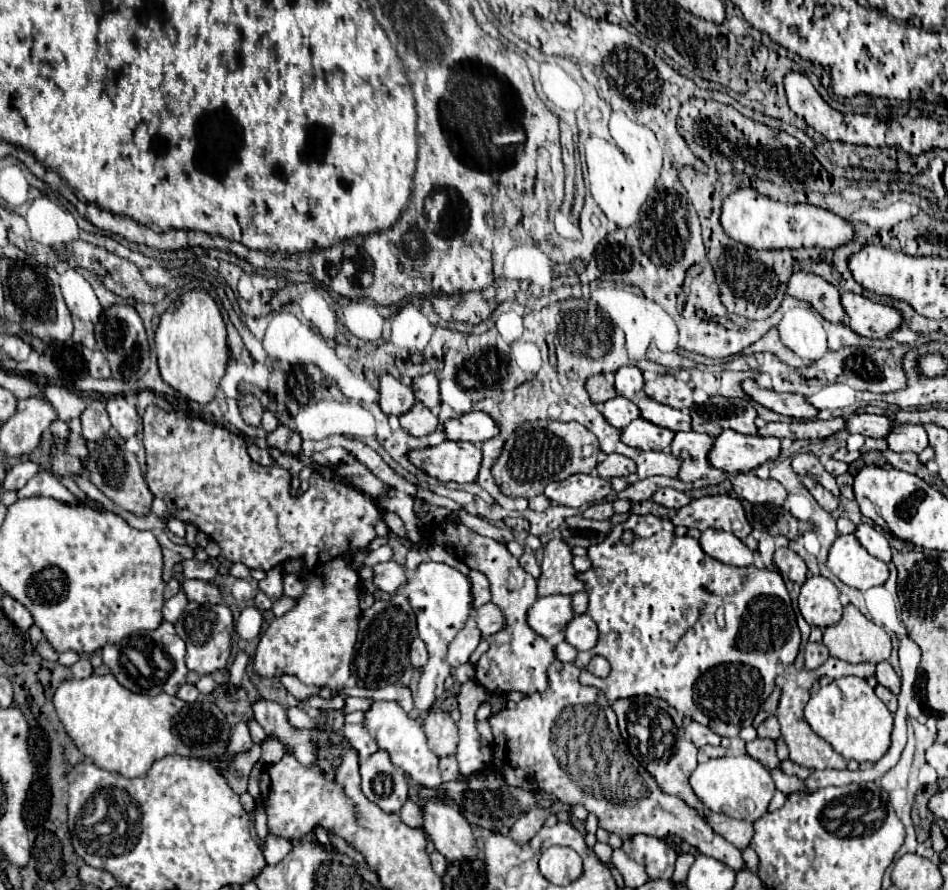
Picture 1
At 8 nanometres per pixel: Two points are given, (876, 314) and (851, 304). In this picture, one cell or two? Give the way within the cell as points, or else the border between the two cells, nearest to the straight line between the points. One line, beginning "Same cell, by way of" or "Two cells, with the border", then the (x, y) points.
Same cell, by way of (850, 309)

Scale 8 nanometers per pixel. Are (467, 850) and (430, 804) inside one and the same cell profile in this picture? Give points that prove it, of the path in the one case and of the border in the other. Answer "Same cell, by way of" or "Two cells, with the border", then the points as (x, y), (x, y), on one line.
Same cell, by way of (445, 827)

